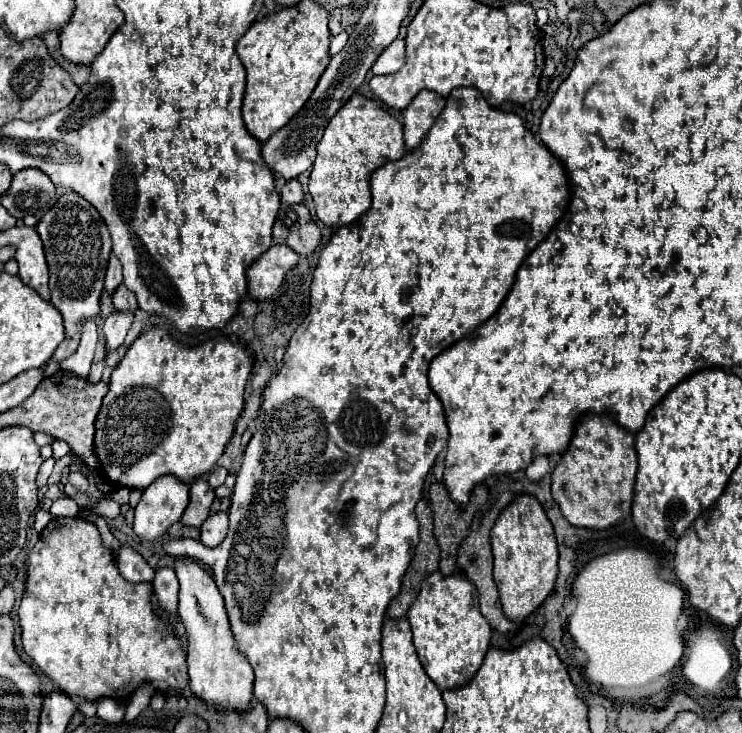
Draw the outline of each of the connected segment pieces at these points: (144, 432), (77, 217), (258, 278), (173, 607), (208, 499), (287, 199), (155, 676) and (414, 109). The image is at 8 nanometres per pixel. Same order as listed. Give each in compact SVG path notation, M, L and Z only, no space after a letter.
M152 328L140 334L112 372L110 390L96 418L94 446L104 474L120 486L144 490L166 474L190 482L210 472L234 434L236 420L244 408L244 388L250 372L250 352L228 338L212 338L188 348L176 342L164 328Z
M64 192L56 200L56 204L42 216L42 220L36 226L36 232L44 242L46 260L50 266L50 302L60 310L66 330L66 338L56 348L52 360L46 366L46 376L52 376L60 370L56 366L56 360L62 362L78 348L82 322L98 314L100 292L104 286L104 272L112 250L112 240L98 210L76 192Z
M284 244L270 246L254 264L246 268L248 296L254 300L270 298L282 284L286 272L294 268L298 254Z
M158 568L154 574L154 592L160 600L160 606L174 614L178 610L178 578L172 568Z
M198 478L190 484L190 504L184 510L182 516L182 524L186 526L200 526L208 514L210 514L210 504L214 502L214 490L208 486L208 482L204 478Z
M288 180L286 186L280 192L280 200L284 204L298 204L298 202L302 202L302 198L304 198L304 192L302 192L300 182L298 180Z
M52 518L28 560L26 592L18 610L24 652L74 702L96 702L100 698L126 700L144 682L152 684L156 692L182 694L186 690L186 650L172 624L166 624L166 640L156 630L160 620L152 610L152 594L152 582L132 584L120 574L114 554L102 544L102 536L92 522L82 518Z
M432 90L420 92L410 106L402 112L404 114L404 144L406 150L414 150L422 138L426 136L426 132L430 130L430 126L434 124L434 120L438 118L438 114L442 112L442 108L446 106L446 98L438 96Z

